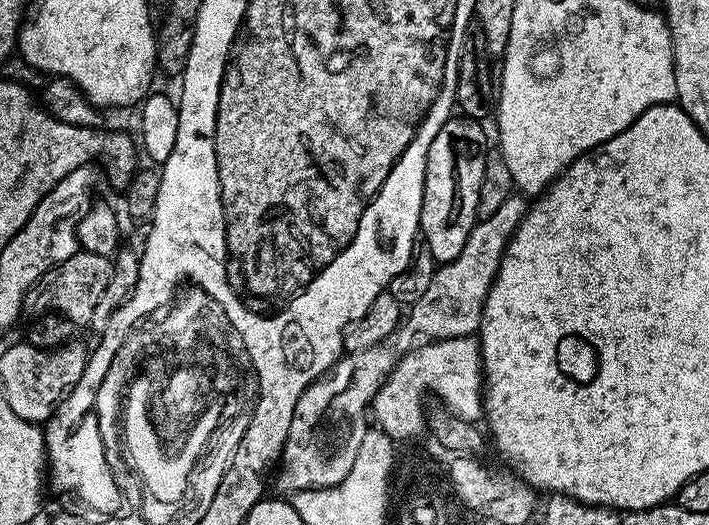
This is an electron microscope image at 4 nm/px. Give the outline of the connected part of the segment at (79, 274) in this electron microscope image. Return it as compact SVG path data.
M78 250L66 262L54 265L41 280L24 296L23 311L29 317L36 318L41 314L59 314L67 316L73 325L91 325L94 306L98 303L96 296L102 298L106 282L112 277L112 260L102 254Z

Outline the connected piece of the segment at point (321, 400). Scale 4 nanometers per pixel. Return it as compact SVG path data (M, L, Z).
M514 194L510 198L506 198L506 202L502 202L502 206L498 206L498 210L494 210L494 214L477 219L476 225L472 227L470 238L466 238L466 246L462 246L462 254L458 254L458 258L454 258L449 264L437 267L434 278L430 282L430 290L426 290L426 294L422 294L420 301L407 309L402 326L396 329L396 333L392 337L383 340L376 346L370 346L366 350L341 355L329 372L319 376L304 391L302 398L298 398L298 406L294 410L294 418L290 422L290 434L286 438L284 452L278 461L280 473L276 476L276 488L280 492L277 493L291 494L307 488L329 488L342 482L342 478L346 478L346 474L350 474L350 470L358 458L358 450L362 450L362 438L366 438L366 434L370 430L372 400L378 394L379 388L383 386L384 380L394 370L396 361L400 359L401 355L423 340L442 340L479 333L480 319L484 313L484 303L488 297L488 291L498 274L506 246L516 233L516 227L523 220L525 211L525 197Z

